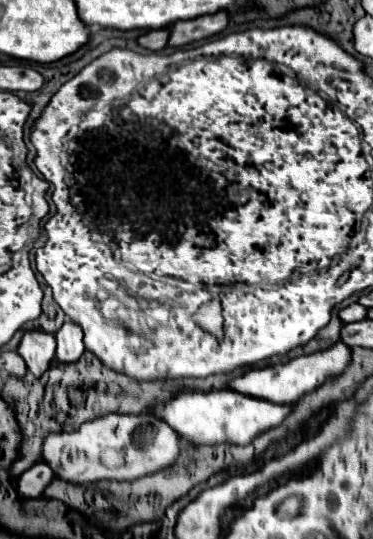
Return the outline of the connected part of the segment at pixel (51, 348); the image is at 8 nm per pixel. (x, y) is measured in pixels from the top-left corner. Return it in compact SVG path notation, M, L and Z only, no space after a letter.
M39 330L25 332L17 352L27 362L27 370L35 378L41 378L41 374L49 368L51 360L55 358L55 336Z

